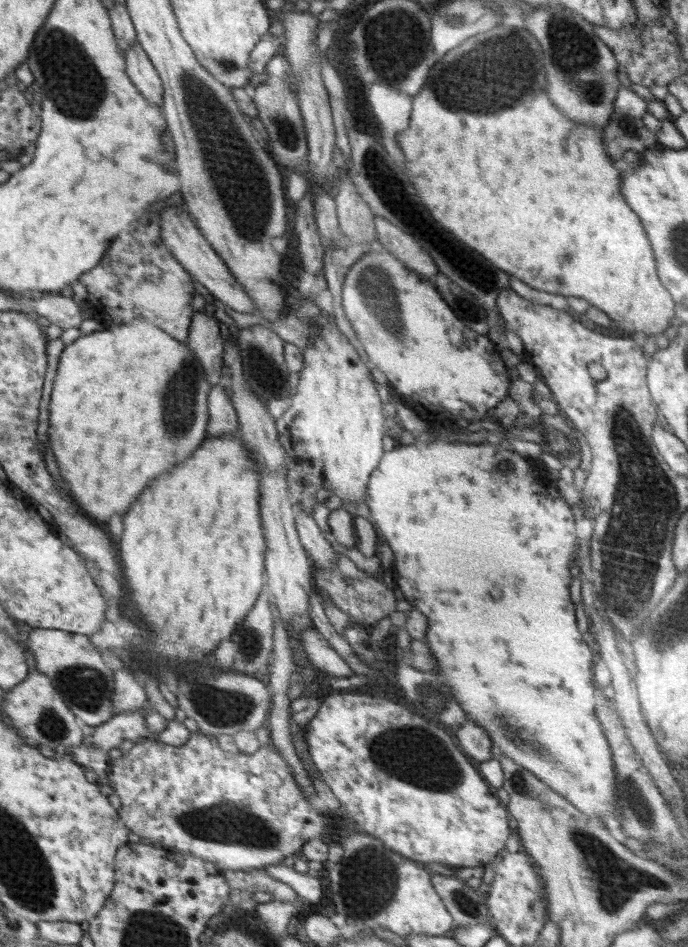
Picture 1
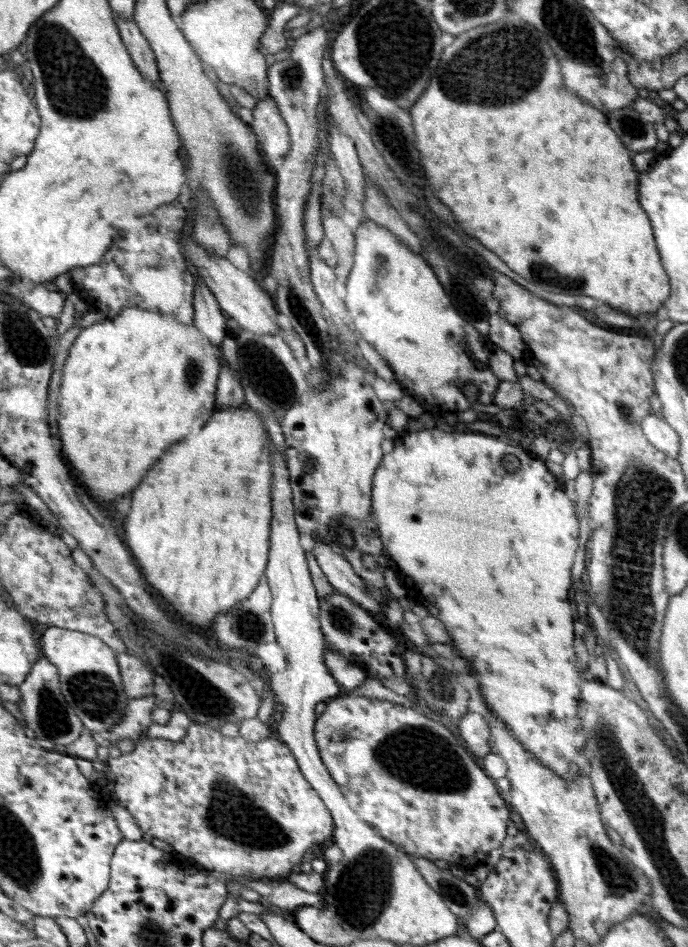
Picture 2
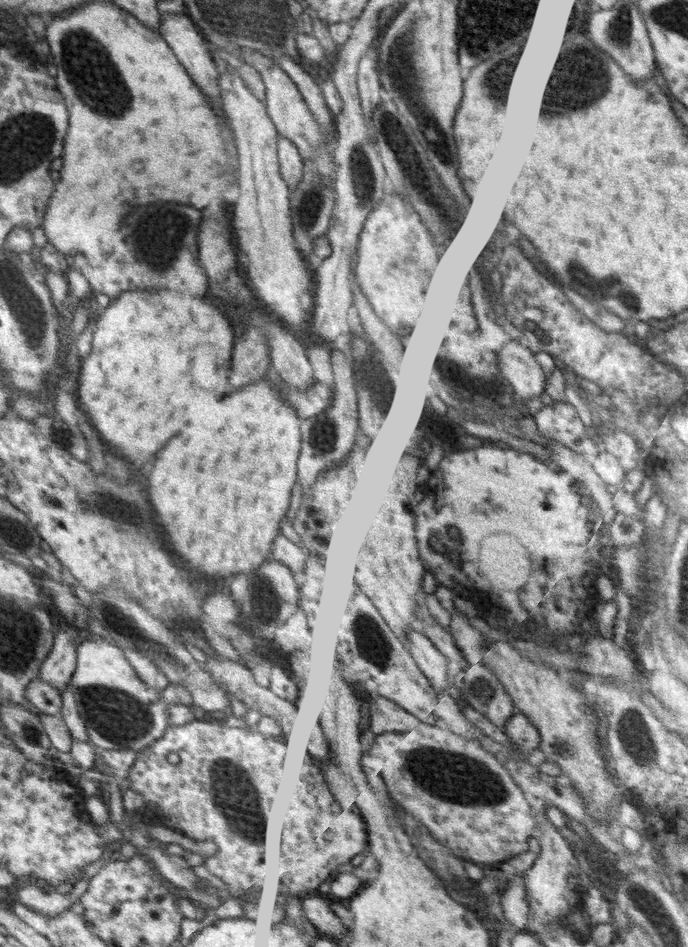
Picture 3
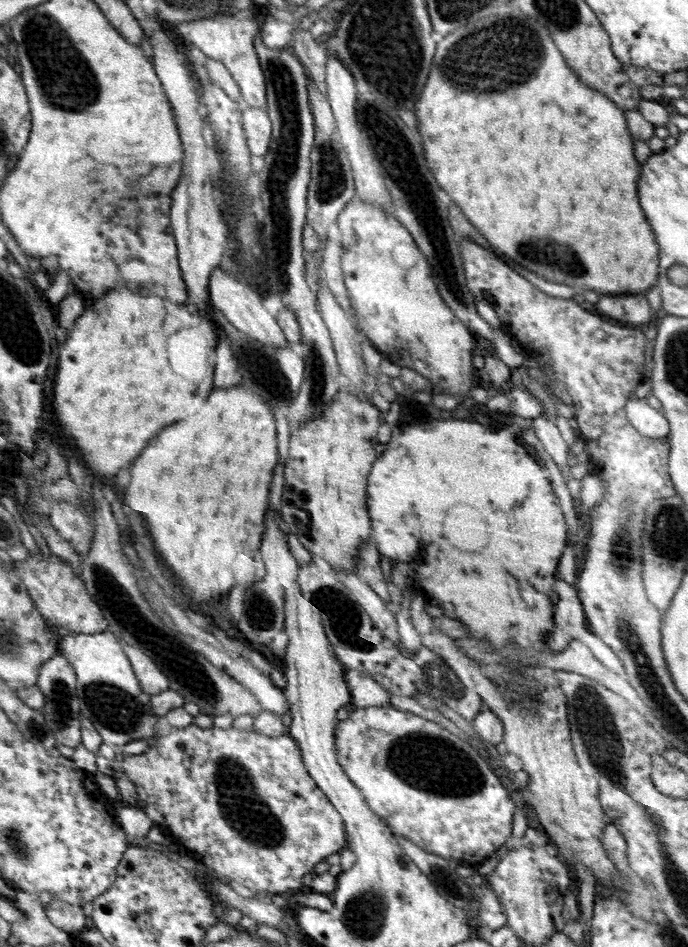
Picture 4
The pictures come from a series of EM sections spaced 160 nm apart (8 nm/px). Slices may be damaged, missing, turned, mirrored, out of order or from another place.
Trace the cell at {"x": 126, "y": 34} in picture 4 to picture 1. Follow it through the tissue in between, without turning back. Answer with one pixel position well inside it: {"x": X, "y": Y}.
{"x": 140, "y": 70}

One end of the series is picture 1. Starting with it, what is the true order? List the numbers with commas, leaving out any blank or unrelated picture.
1, 2, 4, 3

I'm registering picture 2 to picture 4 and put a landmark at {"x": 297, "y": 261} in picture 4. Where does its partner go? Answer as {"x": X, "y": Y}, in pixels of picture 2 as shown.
{"x": 306, "y": 266}

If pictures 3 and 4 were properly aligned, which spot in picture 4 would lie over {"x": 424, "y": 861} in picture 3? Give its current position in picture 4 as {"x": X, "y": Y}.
{"x": 407, "y": 852}

